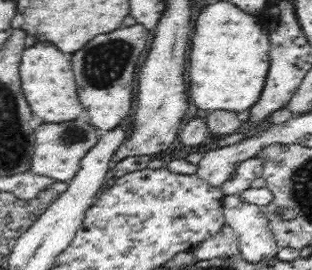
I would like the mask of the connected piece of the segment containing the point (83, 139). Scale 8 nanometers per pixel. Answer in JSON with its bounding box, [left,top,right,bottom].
[30,120,98,183]

